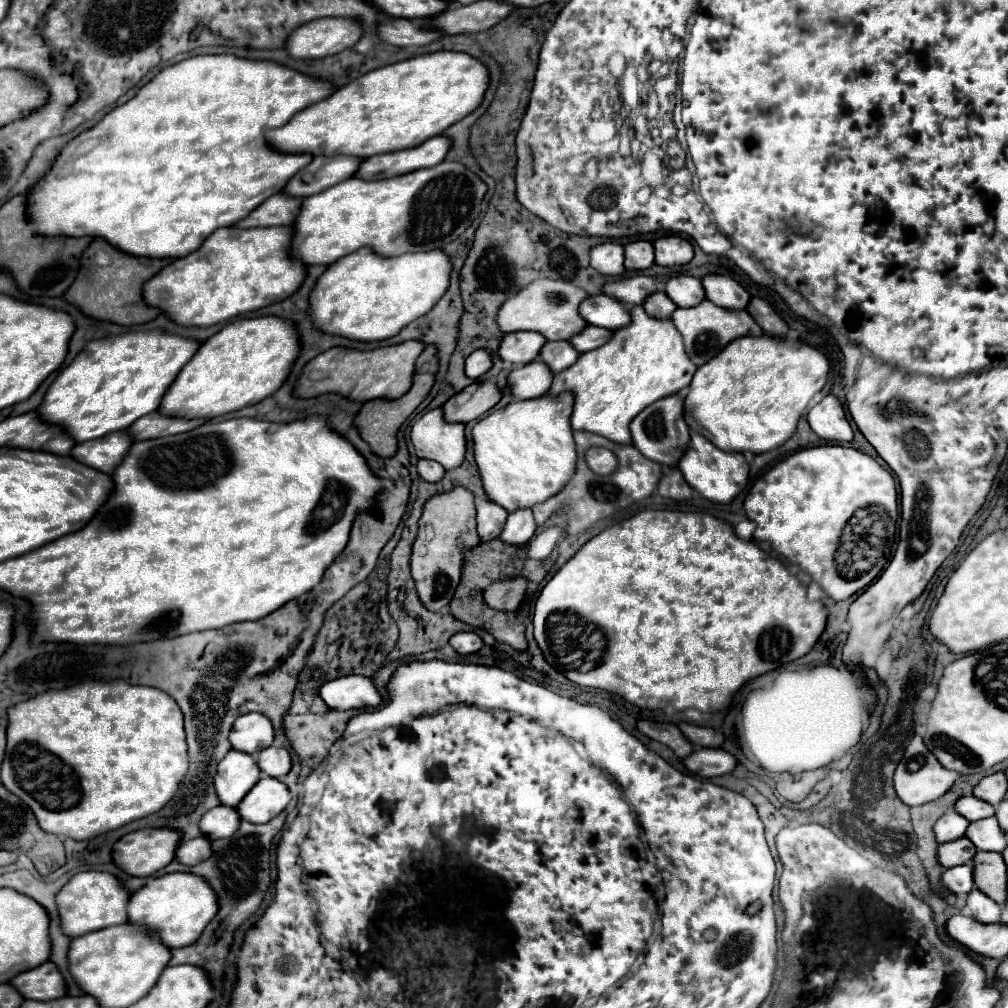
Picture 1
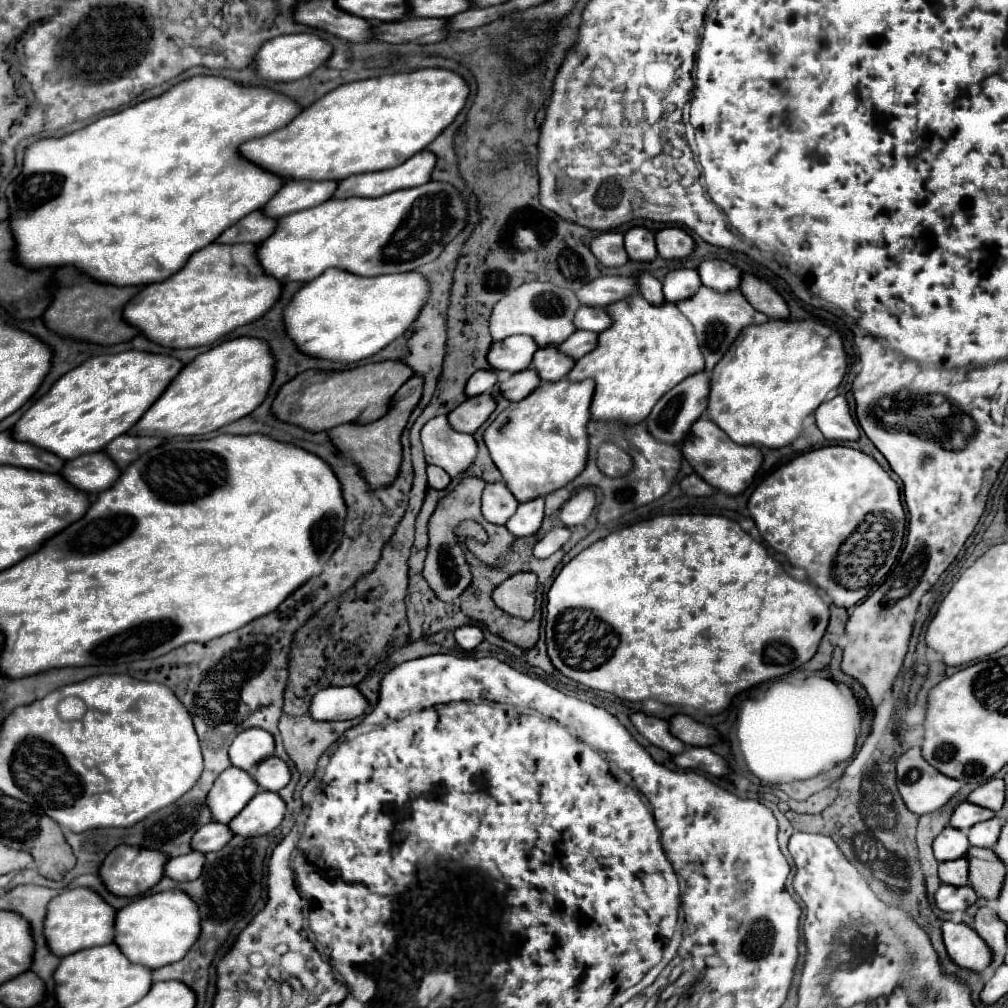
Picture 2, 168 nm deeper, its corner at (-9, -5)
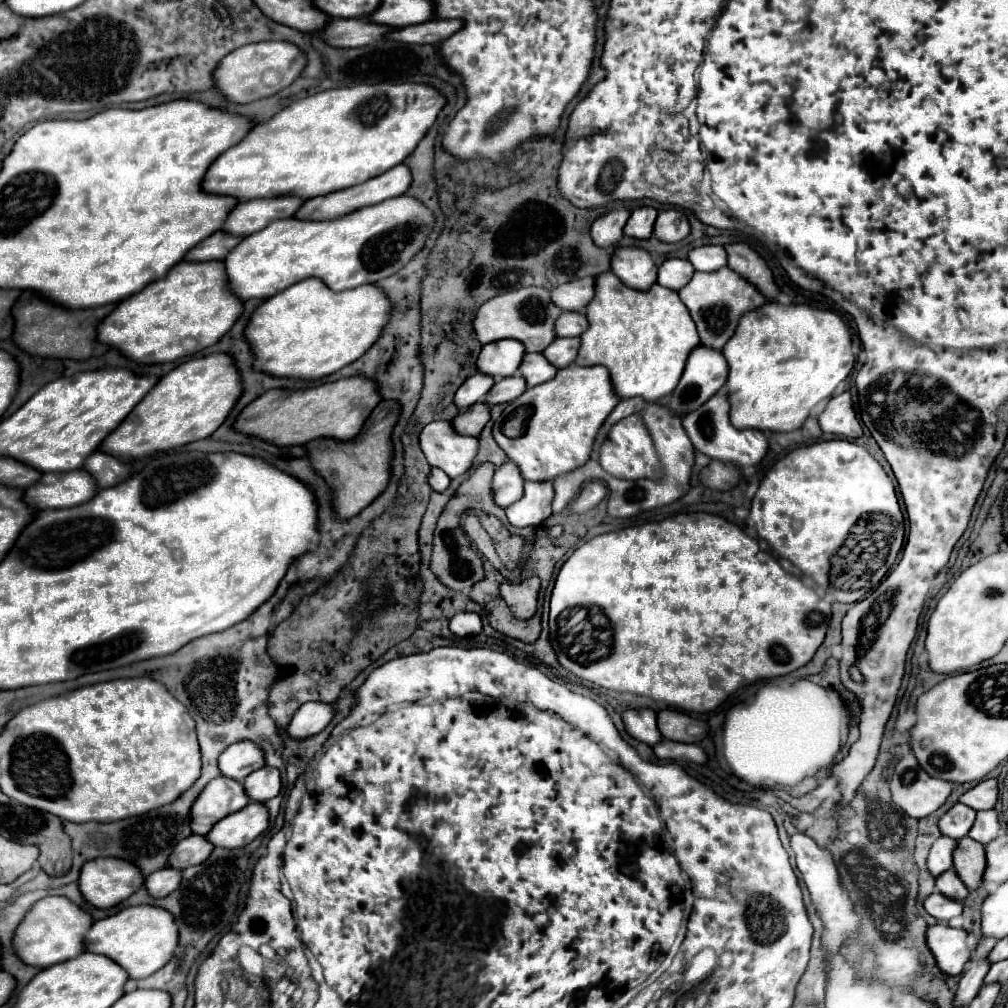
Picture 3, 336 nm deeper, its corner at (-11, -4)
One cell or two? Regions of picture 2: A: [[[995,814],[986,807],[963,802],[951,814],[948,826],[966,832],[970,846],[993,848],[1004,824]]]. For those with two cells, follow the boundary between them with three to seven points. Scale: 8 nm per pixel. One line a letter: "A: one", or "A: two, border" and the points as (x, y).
A: two, border (996, 816), (980, 820), (965, 831)

